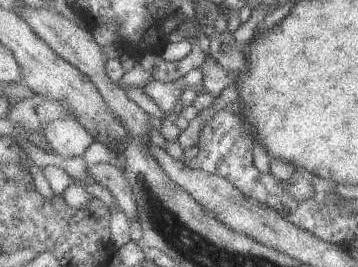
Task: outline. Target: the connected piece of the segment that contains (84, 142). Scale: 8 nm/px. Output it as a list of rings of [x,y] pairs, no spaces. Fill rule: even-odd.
[[[59,118],[45,124],[45,138],[53,153],[63,158],[83,156],[95,137],[75,118]]]

